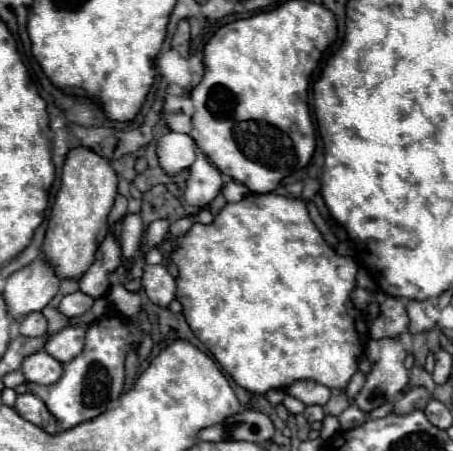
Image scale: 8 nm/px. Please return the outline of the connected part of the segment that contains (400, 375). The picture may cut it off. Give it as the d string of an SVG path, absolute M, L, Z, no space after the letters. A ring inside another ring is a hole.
M381 338L369 340L365 354L371 362L371 370L355 404L363 412L371 412L385 402L395 400L395 396L407 386L409 372L403 366L407 350L399 338Z

